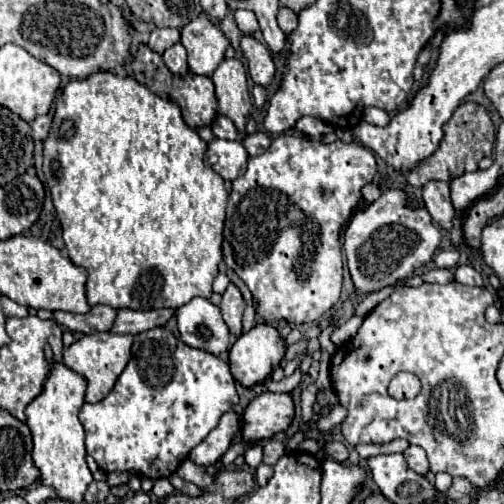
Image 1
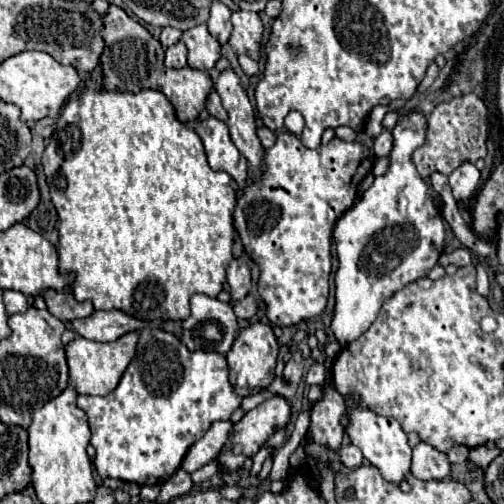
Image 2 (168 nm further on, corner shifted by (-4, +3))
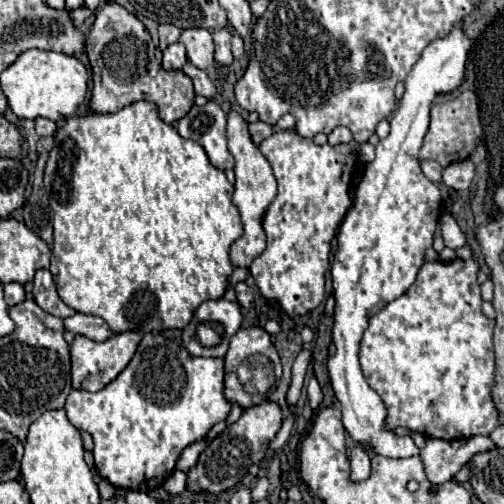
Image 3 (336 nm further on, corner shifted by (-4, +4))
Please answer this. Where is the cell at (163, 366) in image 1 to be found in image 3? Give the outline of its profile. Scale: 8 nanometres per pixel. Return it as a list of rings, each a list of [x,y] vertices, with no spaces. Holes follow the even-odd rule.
[[[148,332],[144,334],[130,364],[112,384],[98,392],[72,390],[66,398],[64,408],[68,420],[94,438],[94,464],[102,478],[106,478],[116,488],[150,492],[162,486],[166,478],[174,472],[176,460],[188,444],[202,440],[216,422],[228,418],[232,402],[224,396],[222,358],[192,356],[174,340]]]

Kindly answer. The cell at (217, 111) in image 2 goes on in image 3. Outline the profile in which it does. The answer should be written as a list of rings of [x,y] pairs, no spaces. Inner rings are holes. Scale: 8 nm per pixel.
[[[188,62],[182,70],[192,78],[192,82],[194,82],[194,90],[196,90],[198,96],[204,96],[206,100],[212,100],[212,98],[214,98],[214,94],[216,94],[216,86],[212,84],[212,80],[208,78],[208,74],[206,74],[204,70],[192,66],[190,62]]]

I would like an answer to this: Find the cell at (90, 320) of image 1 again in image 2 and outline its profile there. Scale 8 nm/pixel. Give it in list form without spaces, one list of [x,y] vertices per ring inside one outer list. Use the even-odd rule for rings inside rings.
[[[44,289],[40,297],[46,301],[46,309],[54,317],[58,317],[60,321],[64,321],[64,319],[74,321],[74,319],[80,319],[80,317],[88,317],[94,311],[92,303],[88,303],[88,301],[78,303],[70,291]]]

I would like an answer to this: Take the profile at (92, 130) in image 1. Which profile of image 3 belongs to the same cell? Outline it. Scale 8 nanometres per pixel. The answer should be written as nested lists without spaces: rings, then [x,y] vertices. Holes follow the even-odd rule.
[[[134,102],[114,114],[90,112],[84,116],[70,116],[66,124],[56,132],[54,140],[56,140],[56,148],[50,150],[44,172],[44,188],[50,196],[50,208],[54,212],[54,248],[52,248],[54,260],[50,262],[50,272],[54,276],[58,296],[70,308],[82,314],[96,314],[104,318],[110,330],[116,334],[126,330],[136,330],[144,334],[144,332],[158,332],[164,328],[184,328],[192,318],[192,310],[196,310],[200,302],[208,298],[224,296],[228,288],[228,278],[234,270],[228,258],[228,250],[240,238],[242,224],[240,224],[238,208],[232,206],[234,186],[228,182],[222,170],[210,164],[204,148],[198,142],[182,138],[172,124],[166,124],[158,116],[158,106],[150,102]]]

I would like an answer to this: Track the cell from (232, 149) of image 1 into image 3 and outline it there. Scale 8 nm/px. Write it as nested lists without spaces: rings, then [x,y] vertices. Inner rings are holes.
[[[214,100],[192,110],[176,124],[182,138],[196,140],[220,170],[234,168],[234,156],[226,148],[226,112]]]

